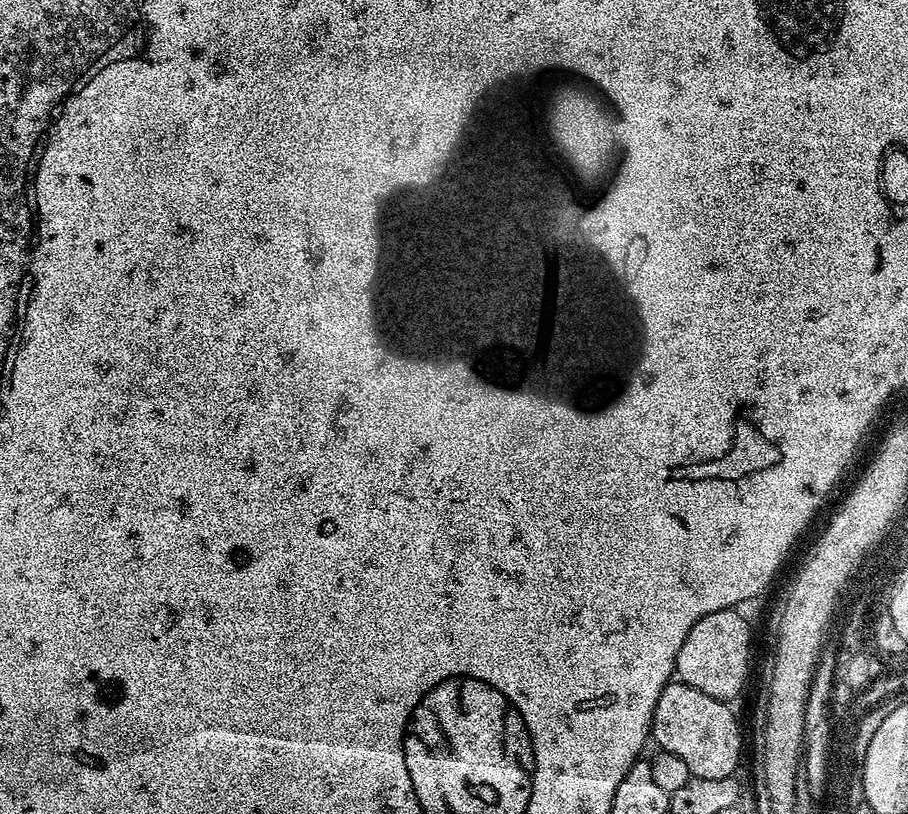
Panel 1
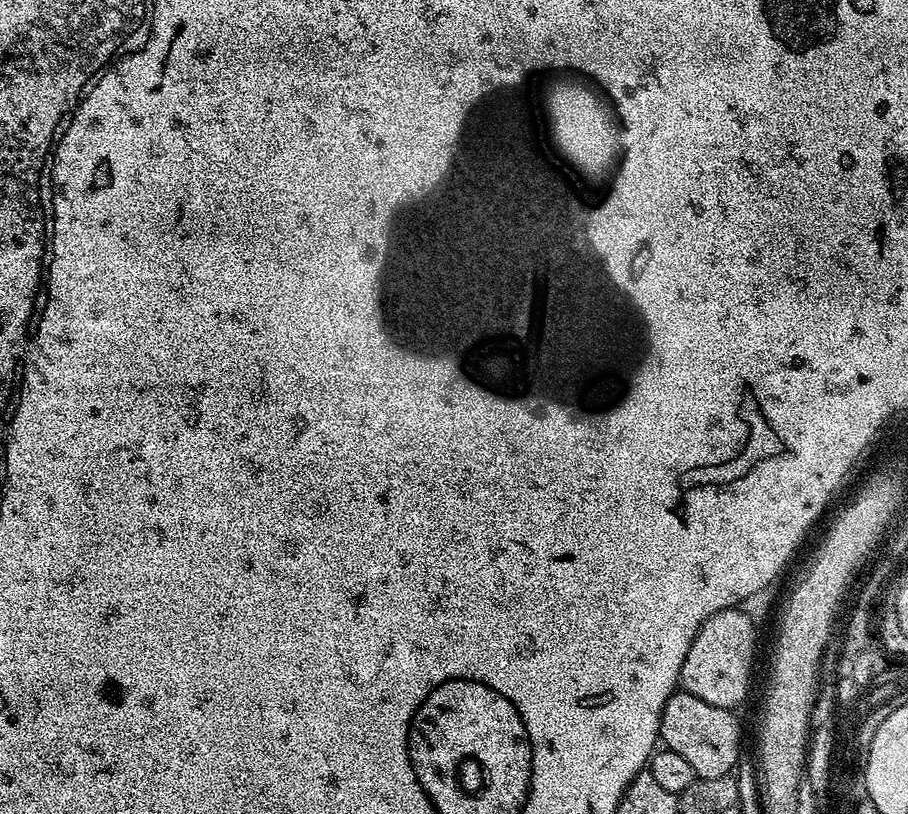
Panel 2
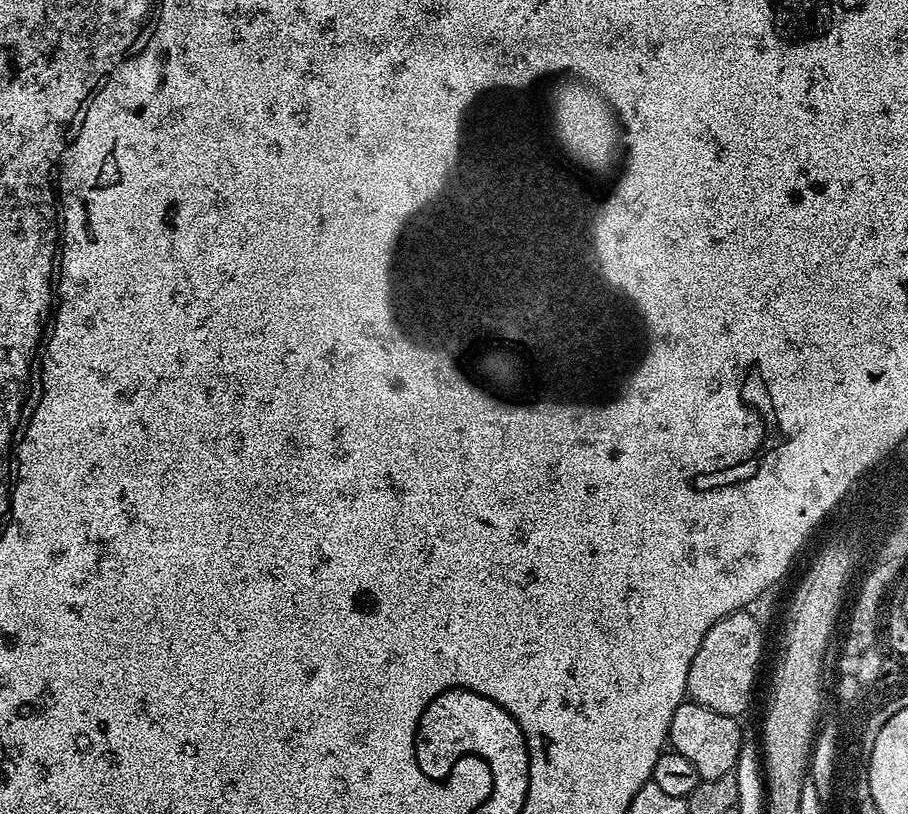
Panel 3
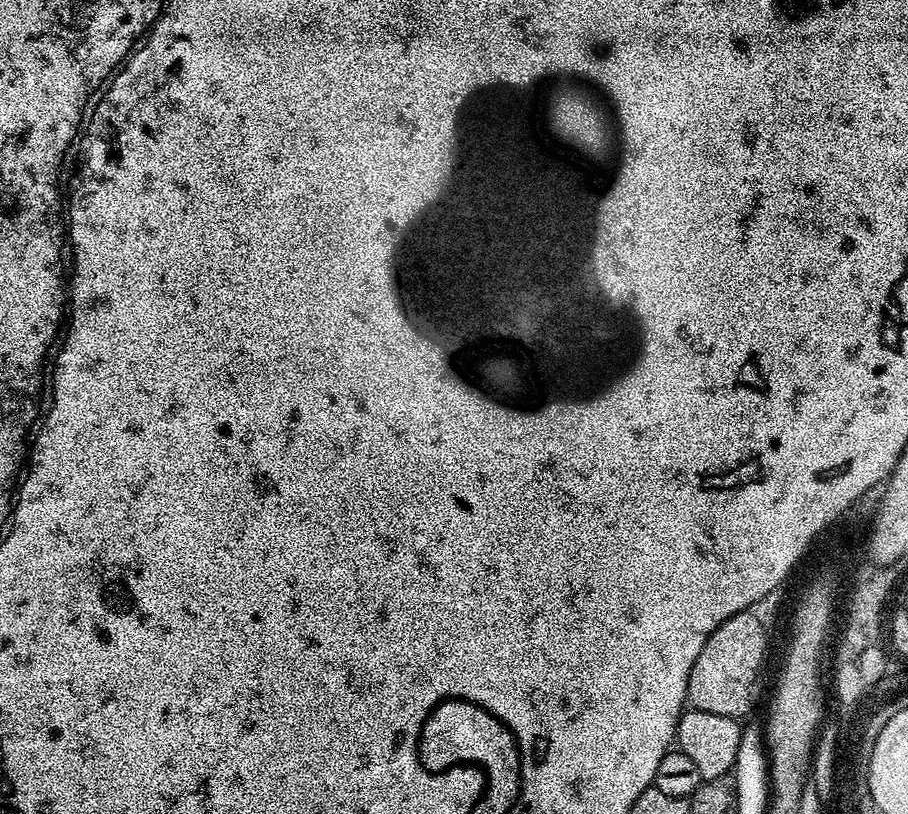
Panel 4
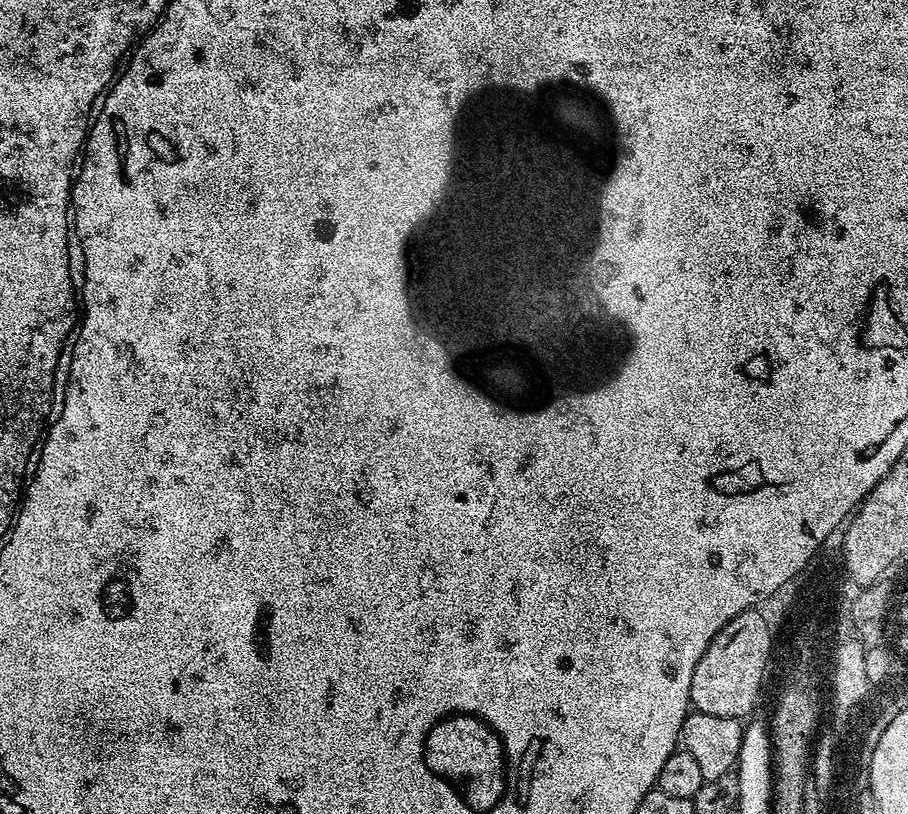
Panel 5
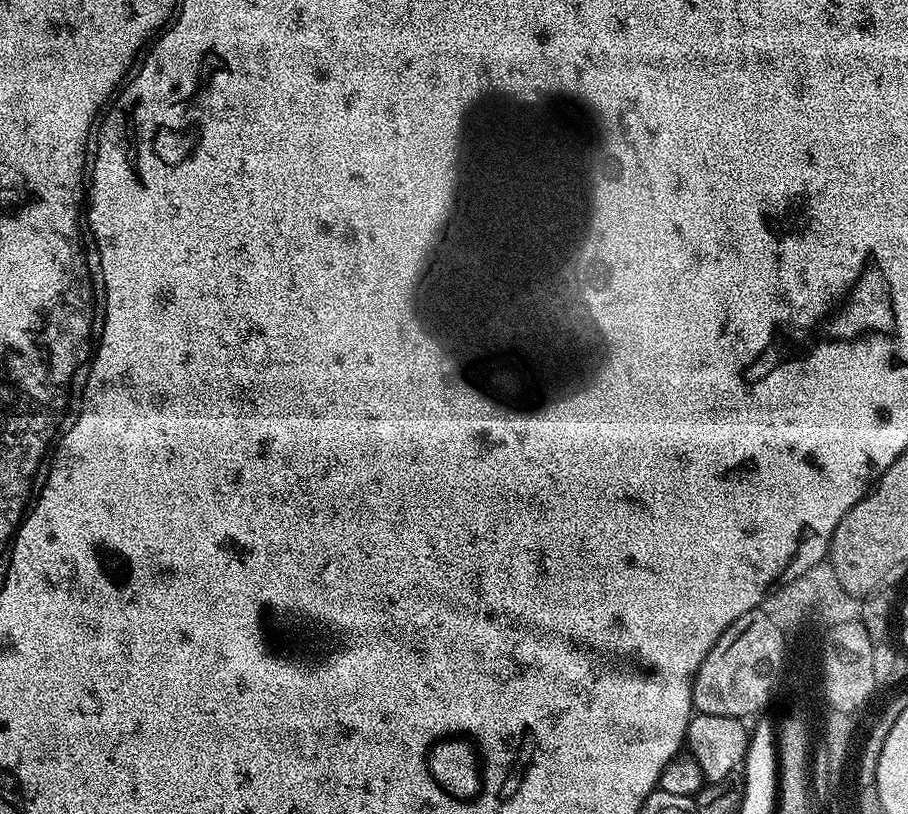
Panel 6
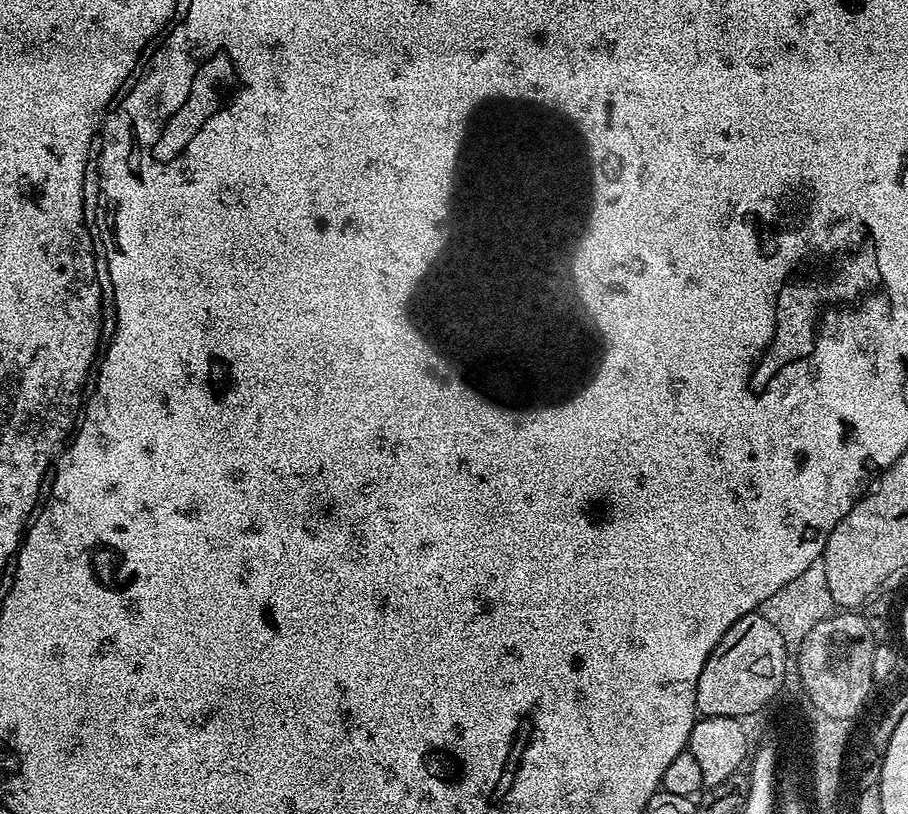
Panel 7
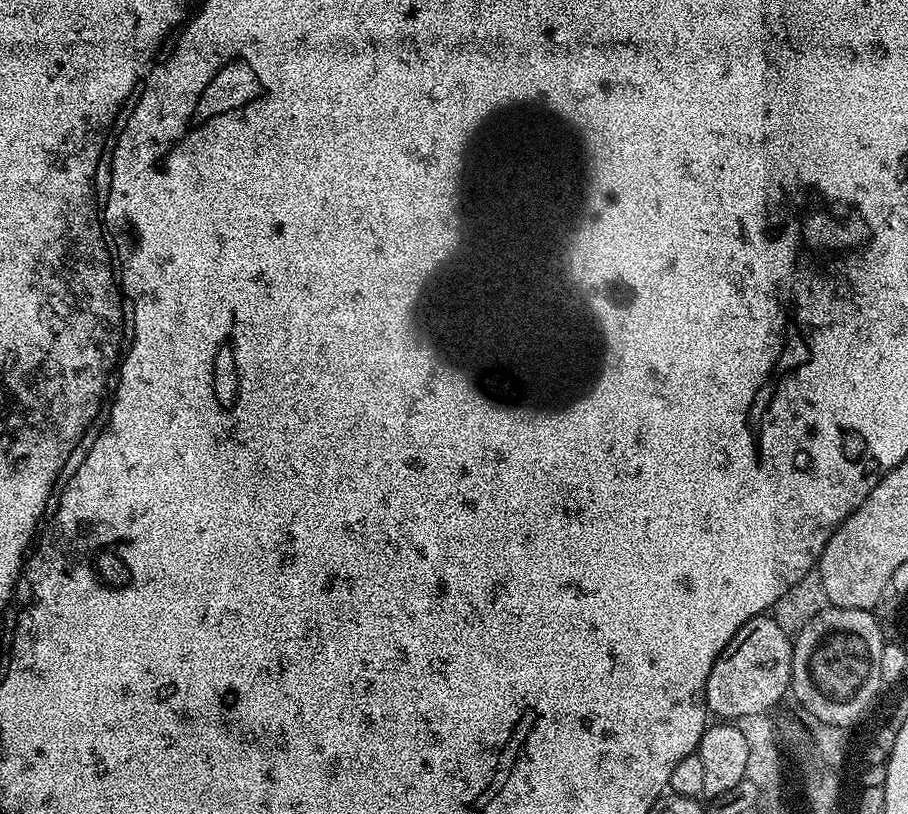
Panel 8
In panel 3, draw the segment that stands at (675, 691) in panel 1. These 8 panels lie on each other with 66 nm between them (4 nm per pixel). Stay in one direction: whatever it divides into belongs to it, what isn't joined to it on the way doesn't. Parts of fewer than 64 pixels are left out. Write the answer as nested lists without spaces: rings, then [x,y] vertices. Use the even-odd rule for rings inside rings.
[[[685,702],[674,710],[674,718],[670,718],[670,730],[668,731],[668,744],[671,751],[682,754],[693,764],[694,770],[698,770],[701,780],[710,778],[722,778],[722,774],[733,771],[738,762],[742,736],[737,718],[727,716],[726,714],[715,713],[714,710],[707,709],[706,706],[698,705],[693,702]]]

